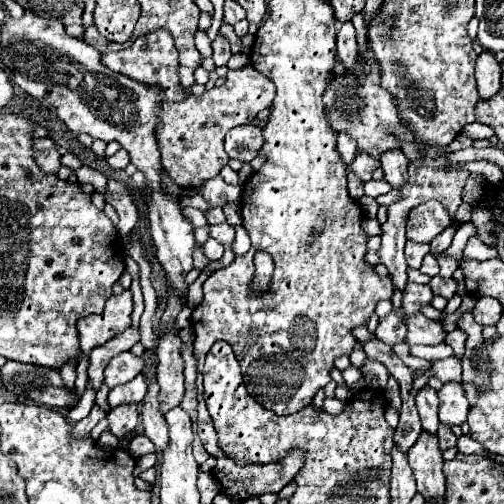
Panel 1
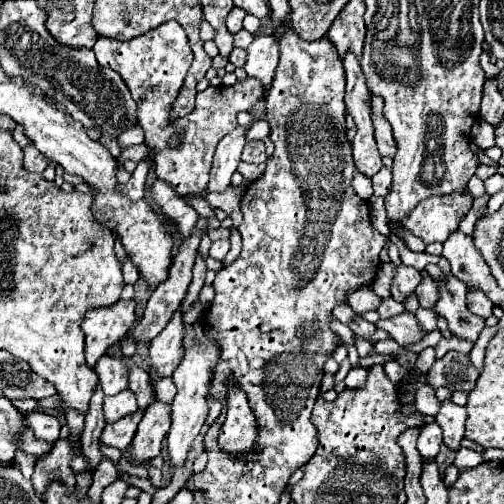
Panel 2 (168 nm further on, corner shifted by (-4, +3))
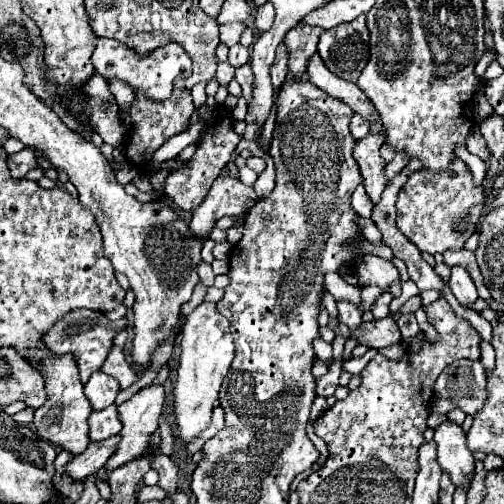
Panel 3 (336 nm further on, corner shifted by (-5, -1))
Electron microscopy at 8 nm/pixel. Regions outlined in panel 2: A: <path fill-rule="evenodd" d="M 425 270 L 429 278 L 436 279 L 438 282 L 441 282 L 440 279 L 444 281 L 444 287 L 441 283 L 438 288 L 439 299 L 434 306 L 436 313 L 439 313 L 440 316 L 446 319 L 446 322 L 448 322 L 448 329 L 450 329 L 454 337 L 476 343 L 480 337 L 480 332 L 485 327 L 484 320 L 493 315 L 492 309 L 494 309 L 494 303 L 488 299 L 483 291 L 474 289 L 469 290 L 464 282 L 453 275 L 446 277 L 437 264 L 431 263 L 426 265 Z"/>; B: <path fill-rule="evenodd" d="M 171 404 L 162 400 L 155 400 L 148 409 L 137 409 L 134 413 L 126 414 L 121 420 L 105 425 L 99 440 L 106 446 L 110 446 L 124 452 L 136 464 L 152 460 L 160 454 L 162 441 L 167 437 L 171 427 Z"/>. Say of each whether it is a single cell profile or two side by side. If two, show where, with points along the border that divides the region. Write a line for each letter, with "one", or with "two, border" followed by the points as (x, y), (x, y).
A: two, border (469, 290), (466, 293), (467, 307), (484, 319)
B: two, border (143, 410), (143, 415), (137, 424), (127, 453)

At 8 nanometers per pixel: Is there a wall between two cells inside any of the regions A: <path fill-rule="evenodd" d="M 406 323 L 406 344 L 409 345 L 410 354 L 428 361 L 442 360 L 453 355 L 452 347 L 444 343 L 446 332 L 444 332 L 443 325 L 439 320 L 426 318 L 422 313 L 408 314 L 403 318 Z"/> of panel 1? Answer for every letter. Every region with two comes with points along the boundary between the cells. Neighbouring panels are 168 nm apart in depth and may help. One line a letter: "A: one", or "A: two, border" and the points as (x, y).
A: two, border (443, 343), (412, 344), (409, 346)

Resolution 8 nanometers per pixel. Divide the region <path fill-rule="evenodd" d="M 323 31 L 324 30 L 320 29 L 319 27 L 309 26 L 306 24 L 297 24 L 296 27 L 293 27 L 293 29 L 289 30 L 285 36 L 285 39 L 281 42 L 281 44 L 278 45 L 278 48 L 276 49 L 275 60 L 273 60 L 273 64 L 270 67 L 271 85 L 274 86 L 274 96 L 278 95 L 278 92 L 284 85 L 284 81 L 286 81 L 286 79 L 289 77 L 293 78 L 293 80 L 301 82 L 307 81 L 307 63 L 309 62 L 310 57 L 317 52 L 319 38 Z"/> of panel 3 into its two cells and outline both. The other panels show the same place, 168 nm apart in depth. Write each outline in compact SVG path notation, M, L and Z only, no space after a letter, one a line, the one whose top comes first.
M297 24L289 30L282 41L288 52L288 76L293 80L307 81L307 63L317 52L317 45L323 29L306 24Z
M283 44L278 45L276 49L276 57L270 67L271 85L274 86L274 96L278 95L284 81L289 78L288 76L288 52Z

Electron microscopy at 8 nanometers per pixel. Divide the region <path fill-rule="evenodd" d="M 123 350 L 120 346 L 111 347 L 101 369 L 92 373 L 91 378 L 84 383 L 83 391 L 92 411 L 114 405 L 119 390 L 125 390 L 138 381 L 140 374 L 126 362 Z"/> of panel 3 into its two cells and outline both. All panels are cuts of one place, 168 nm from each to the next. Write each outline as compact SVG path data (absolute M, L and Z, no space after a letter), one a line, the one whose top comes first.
M120 346L111 347L110 353L107 354L107 359L103 362L103 366L100 369L101 372L119 381L121 390L125 390L133 383L136 383L140 377L134 366L126 362L123 350Z
M100 370L92 373L91 378L84 383L83 387L92 411L100 411L109 405L114 405L113 402L120 392L119 390L119 381Z

